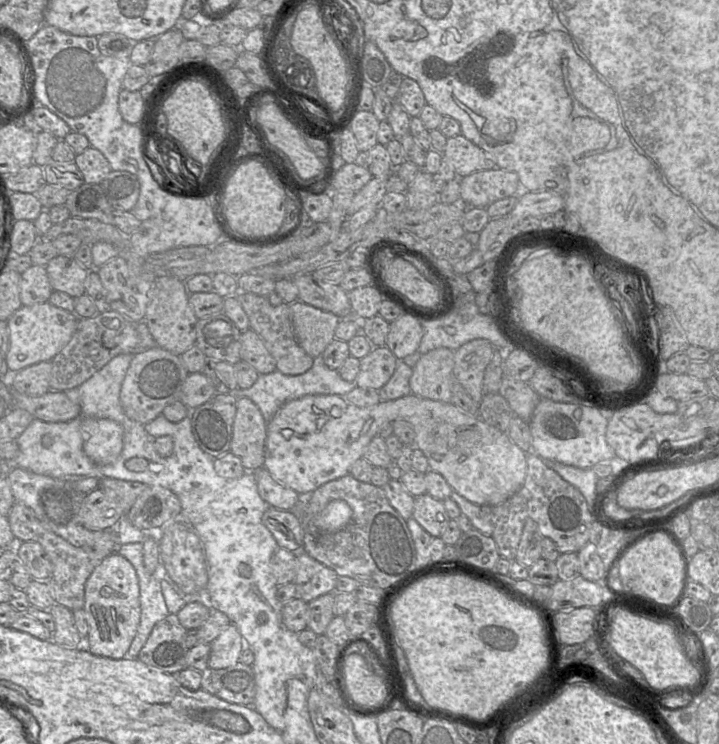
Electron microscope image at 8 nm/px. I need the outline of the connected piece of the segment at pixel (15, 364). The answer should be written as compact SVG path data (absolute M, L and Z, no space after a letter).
M49 302L21 306L8 320L9 349L6 356L8 369L18 372L40 362L51 361L71 340L78 326L74 312L58 308Z

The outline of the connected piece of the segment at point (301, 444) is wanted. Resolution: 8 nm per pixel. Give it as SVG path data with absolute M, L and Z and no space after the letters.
M412 393L395 400L381 400L378 404L370 407L358 407L349 402L345 396L328 394L306 395L304 397L288 401L276 412L273 418L268 422L266 450L263 467L272 475L274 479L276 479L282 485L296 491L303 498L307 497L313 491L315 491L320 486L326 484L327 482L336 480L347 474L350 474L349 472L352 465L357 460L363 457L367 446L369 445L373 437L378 435L379 430L382 428L382 426L384 426L386 423L393 423L396 420L405 420L414 429L414 447L420 449L425 454L428 460L429 470L440 473L450 485L452 491L457 492L468 501L477 505L499 505L511 498L523 486L527 474L526 453L510 439L506 432L502 432L496 427L487 424L478 416L472 416L463 412L452 403L444 403L437 400L425 399Z

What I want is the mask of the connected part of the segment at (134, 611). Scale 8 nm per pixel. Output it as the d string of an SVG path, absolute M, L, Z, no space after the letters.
M115 552L96 566L85 584L84 610L89 624L85 647L97 656L124 658L141 618L138 575L129 560Z

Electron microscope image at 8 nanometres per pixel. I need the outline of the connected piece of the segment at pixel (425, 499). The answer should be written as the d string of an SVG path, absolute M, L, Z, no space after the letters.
M427 493L415 497L412 517L433 537L440 537L450 520L443 501Z

